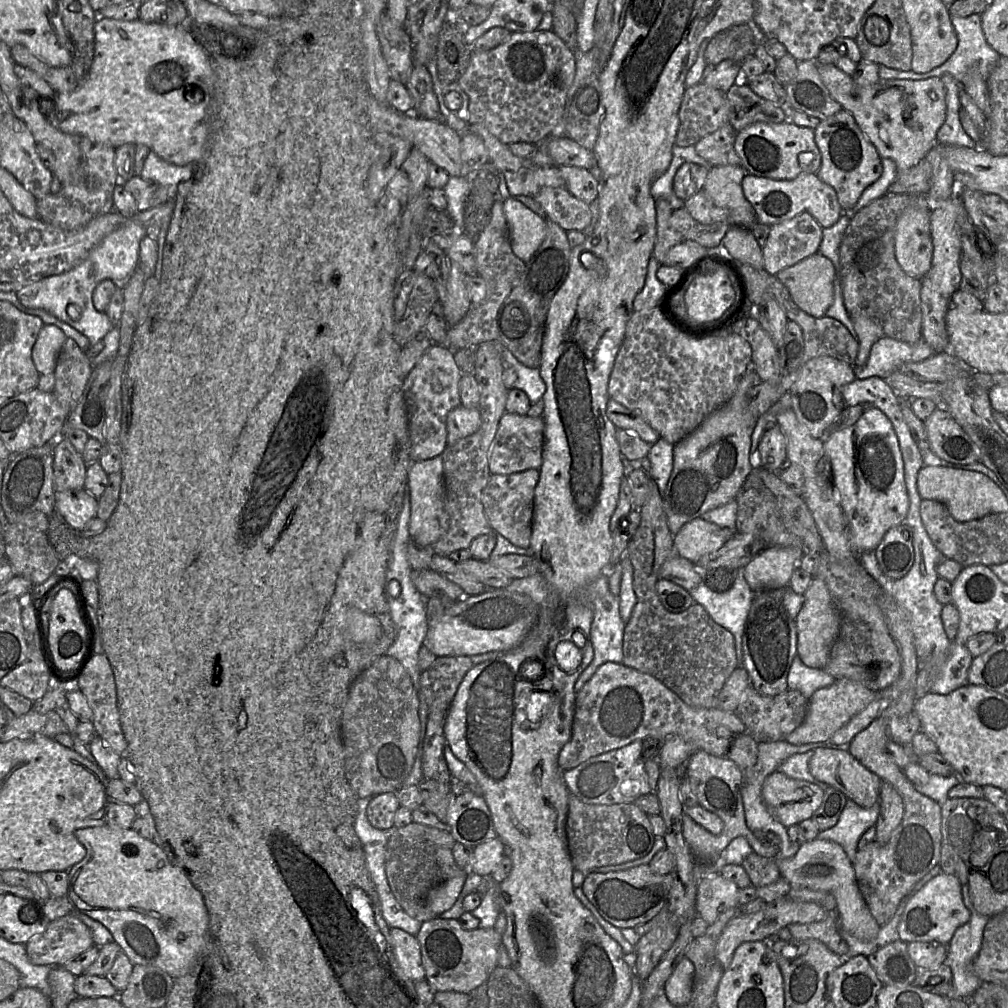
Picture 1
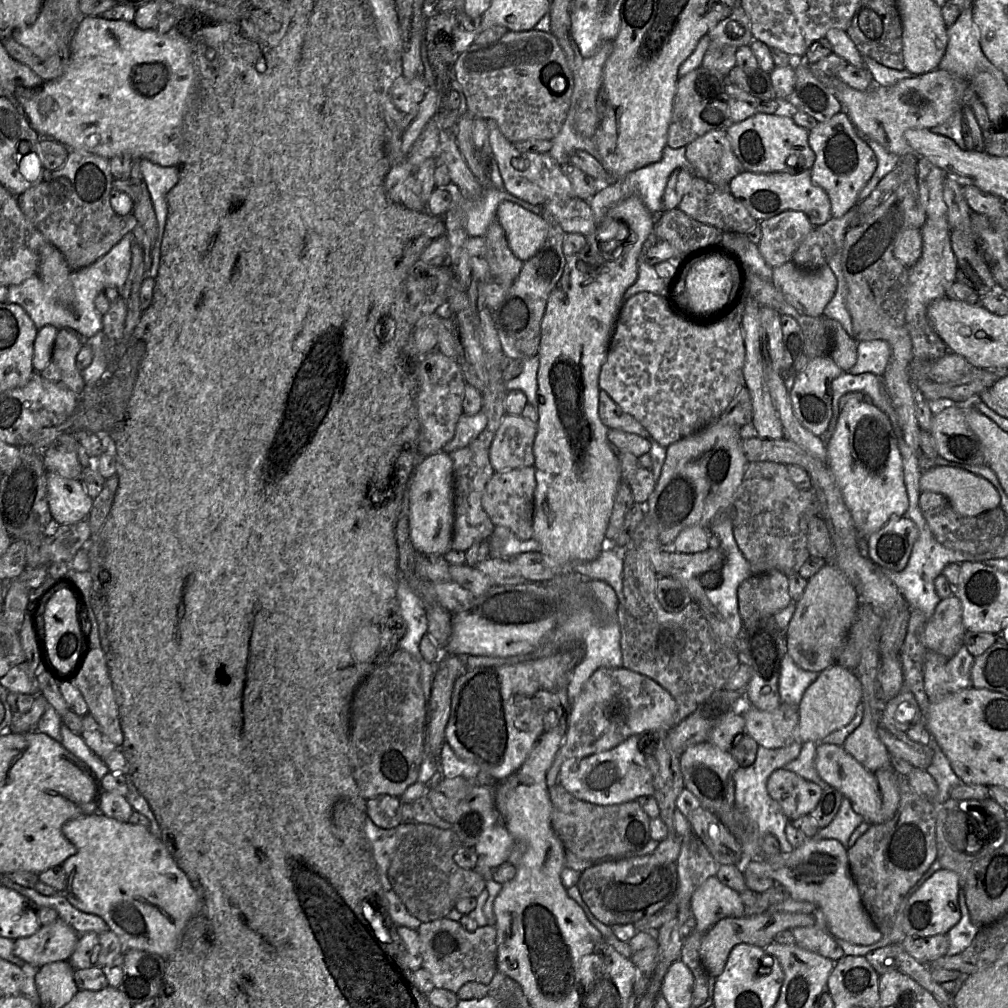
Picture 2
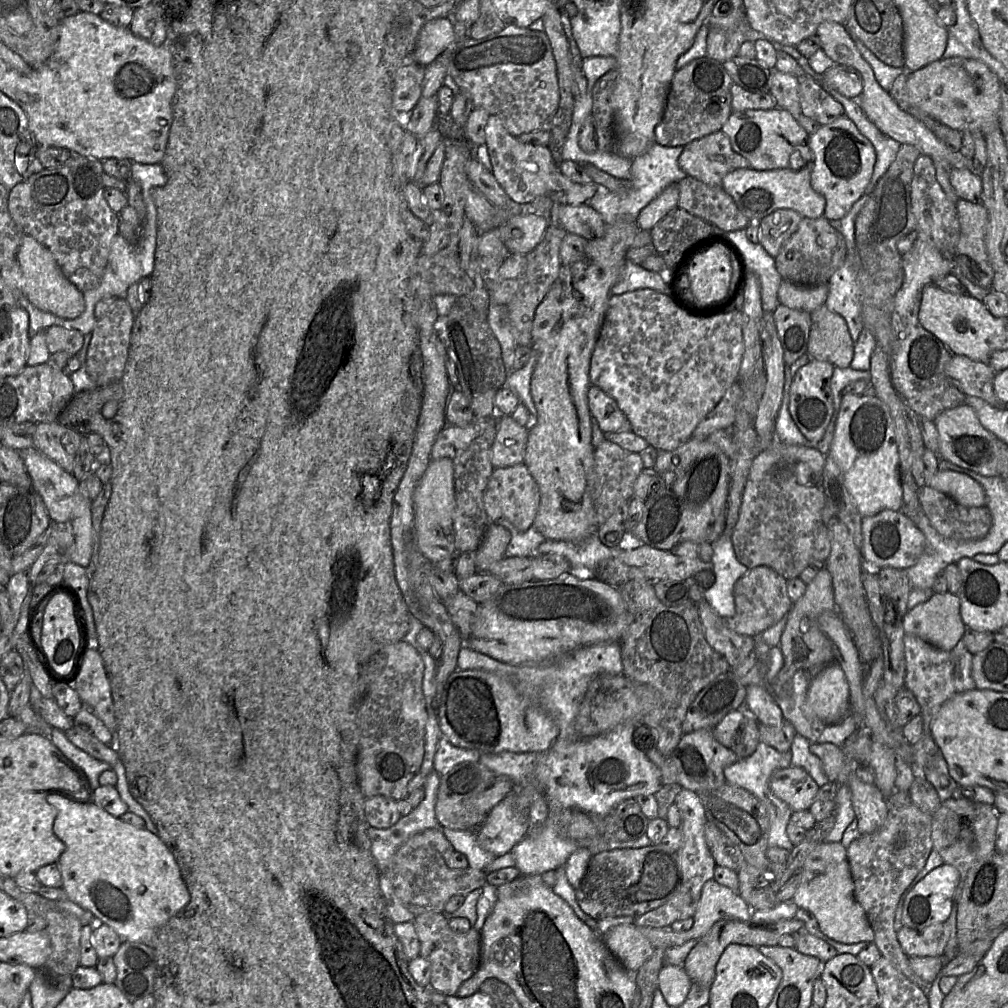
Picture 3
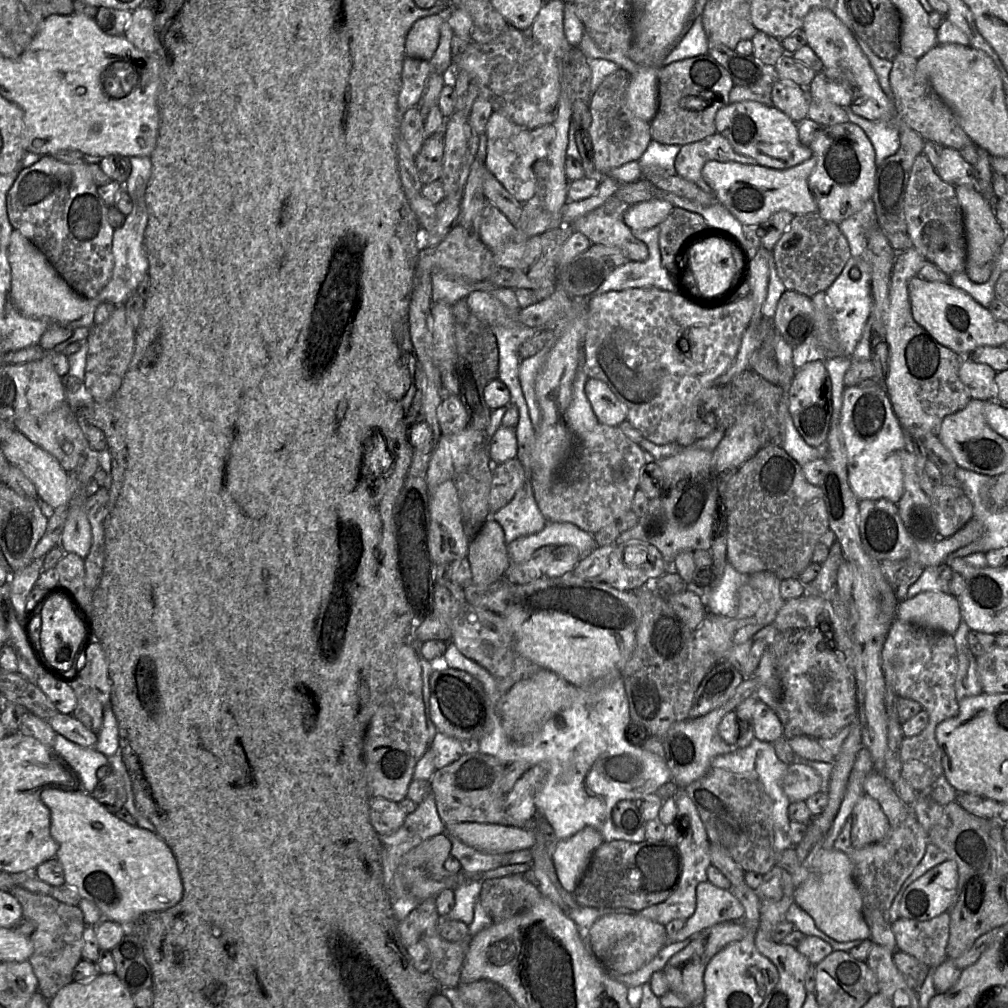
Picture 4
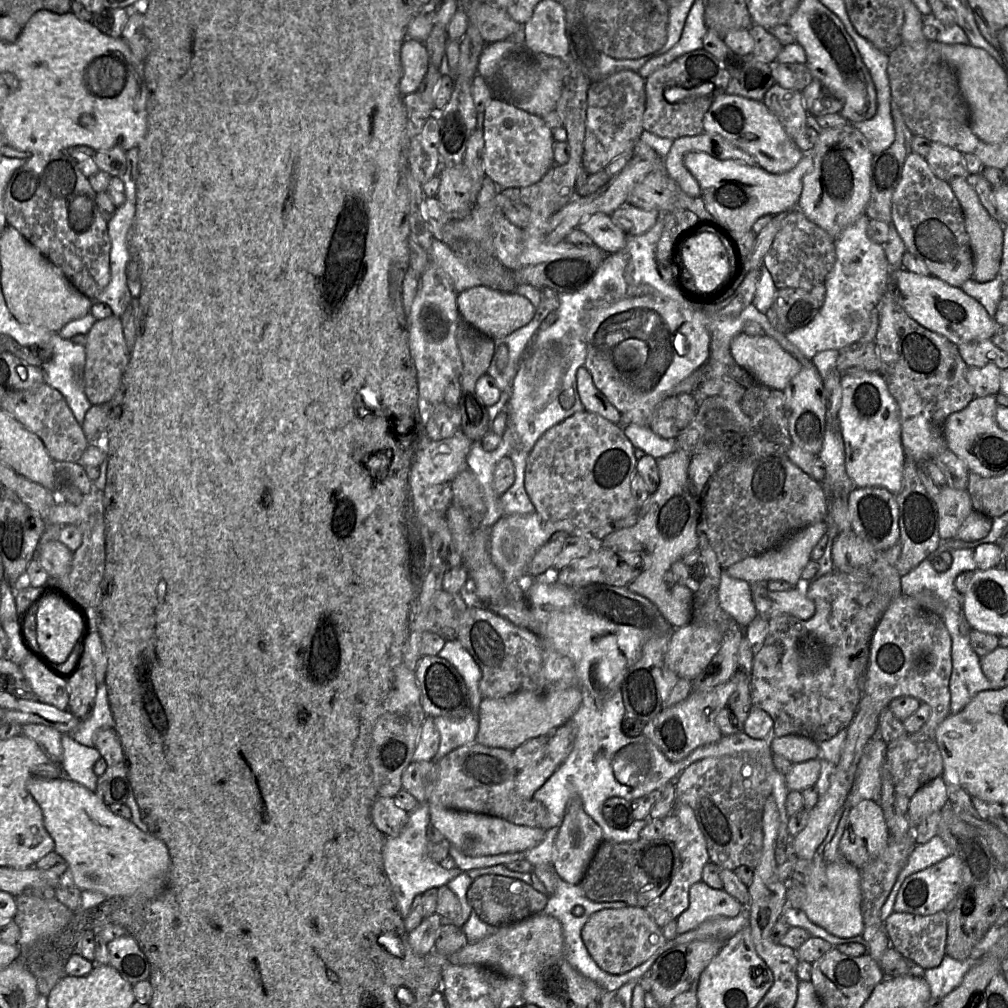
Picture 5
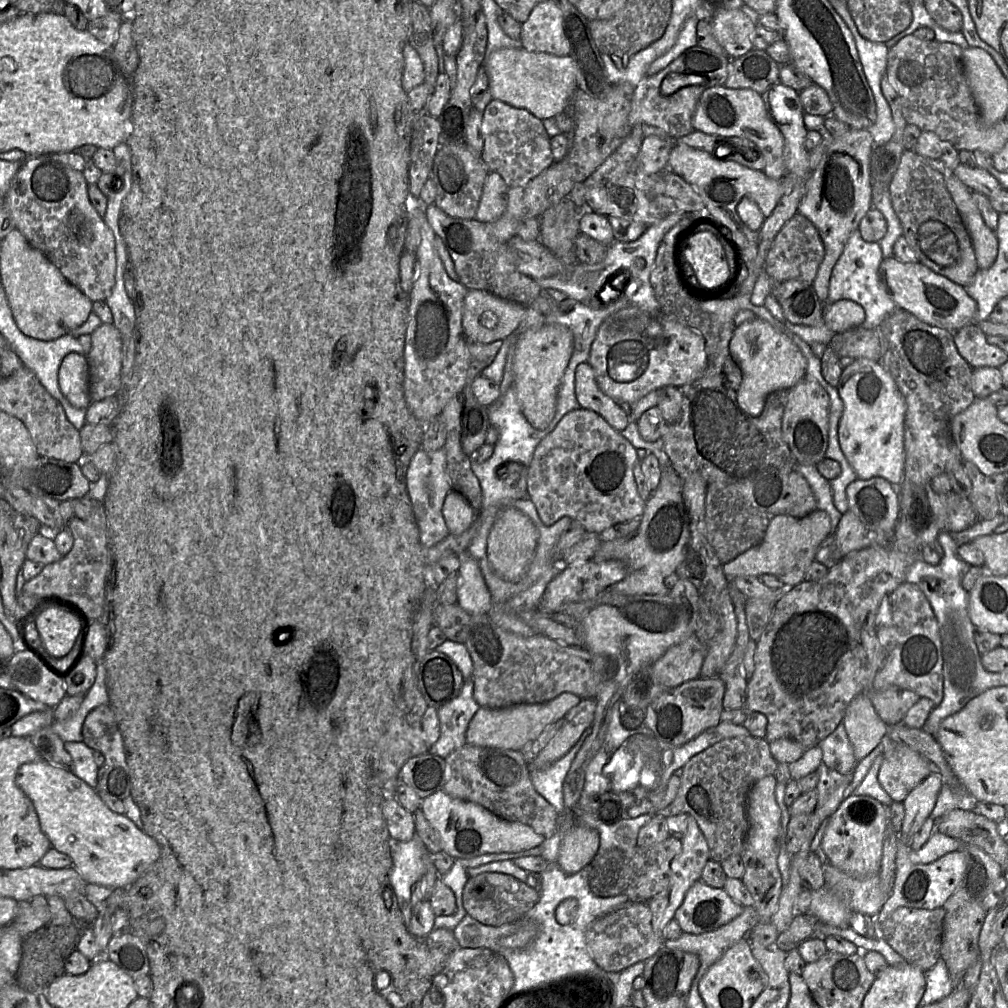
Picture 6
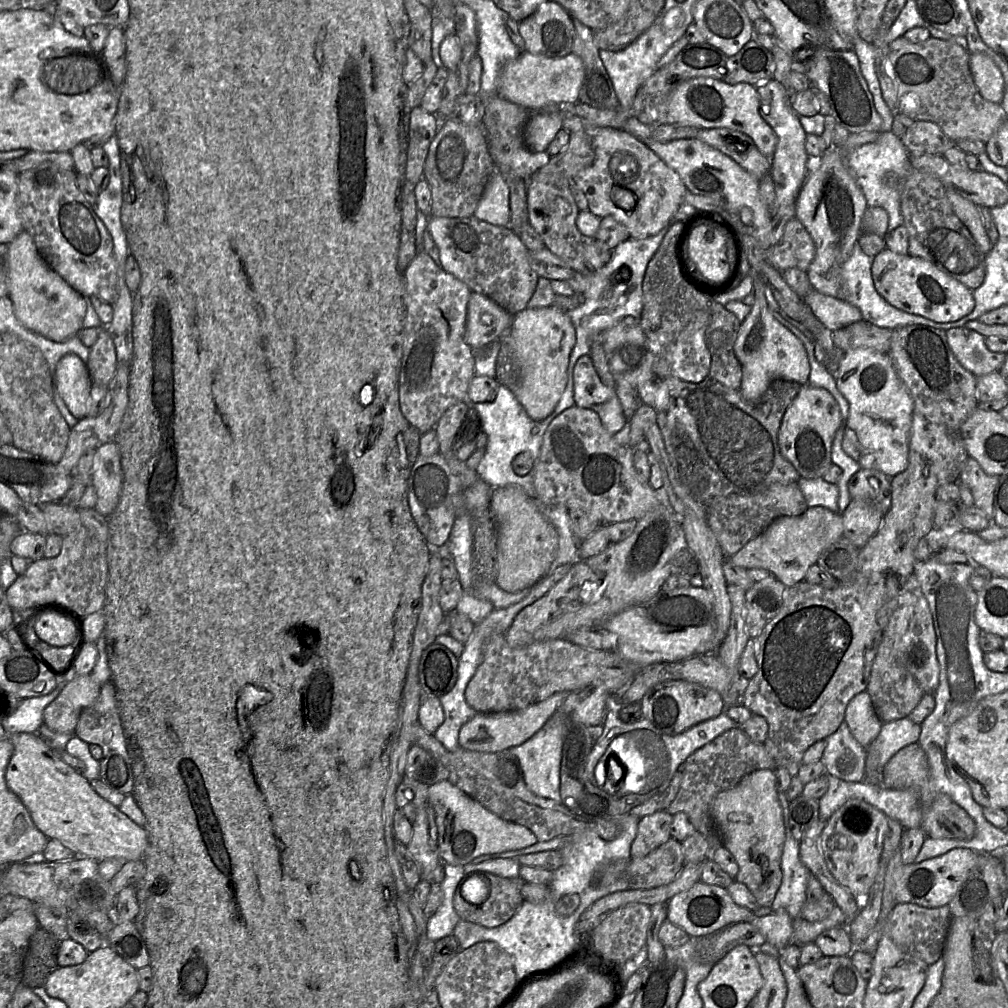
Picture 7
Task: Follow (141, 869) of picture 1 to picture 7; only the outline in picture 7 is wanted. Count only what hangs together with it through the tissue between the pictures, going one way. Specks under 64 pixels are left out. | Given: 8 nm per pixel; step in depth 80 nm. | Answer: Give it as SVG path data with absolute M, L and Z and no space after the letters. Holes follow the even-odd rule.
M16 733L9 735L8 738L14 750L5 772L6 784L24 804L35 826L48 839L59 840L77 856L96 861L109 858L120 858L125 861L143 859L148 846L148 835L144 827L138 826L117 807L98 795L90 781L66 764L58 752L37 733Z

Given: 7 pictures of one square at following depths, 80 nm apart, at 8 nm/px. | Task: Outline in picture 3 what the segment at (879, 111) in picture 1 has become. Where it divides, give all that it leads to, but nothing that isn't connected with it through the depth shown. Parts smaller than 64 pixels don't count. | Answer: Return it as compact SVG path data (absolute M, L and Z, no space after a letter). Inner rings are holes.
M941 58L909 72L906 90L913 108L960 132L982 132L999 119L1001 93L998 77L985 63L976 59Z

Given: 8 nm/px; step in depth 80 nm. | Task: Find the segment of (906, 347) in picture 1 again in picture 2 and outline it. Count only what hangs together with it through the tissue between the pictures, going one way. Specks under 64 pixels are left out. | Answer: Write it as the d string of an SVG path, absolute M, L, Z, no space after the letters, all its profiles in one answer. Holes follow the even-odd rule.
M884 340L857 342L857 361L849 372L857 375L866 372L883 376L891 357L891 347Z

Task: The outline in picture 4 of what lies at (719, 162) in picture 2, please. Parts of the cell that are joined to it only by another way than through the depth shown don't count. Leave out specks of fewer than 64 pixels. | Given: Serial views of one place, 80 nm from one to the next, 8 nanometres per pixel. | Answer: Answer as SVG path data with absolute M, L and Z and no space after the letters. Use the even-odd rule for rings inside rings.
M716 132L700 141L681 146L674 162L677 175L699 186L706 193L713 193L713 189L703 177L702 169L708 161L739 162L755 164L755 159L736 152L720 133Z

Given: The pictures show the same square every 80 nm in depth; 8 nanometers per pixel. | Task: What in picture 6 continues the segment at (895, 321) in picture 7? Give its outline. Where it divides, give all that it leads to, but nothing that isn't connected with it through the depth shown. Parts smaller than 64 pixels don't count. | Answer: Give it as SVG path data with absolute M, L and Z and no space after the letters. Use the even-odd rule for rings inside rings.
M859 229L854 231L834 266L830 278L828 299L824 304L839 300L853 301L859 304L865 312L865 320L859 326L865 329L878 329L886 317L897 309L879 275L883 258L880 243L866 242Z

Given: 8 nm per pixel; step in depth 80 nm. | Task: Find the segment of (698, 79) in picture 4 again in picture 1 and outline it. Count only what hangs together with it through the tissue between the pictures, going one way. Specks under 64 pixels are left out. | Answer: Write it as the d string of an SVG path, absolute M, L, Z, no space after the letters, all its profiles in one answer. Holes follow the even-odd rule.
M703 82L686 88L679 110L679 129L675 145L695 146L702 138L728 123L726 93Z

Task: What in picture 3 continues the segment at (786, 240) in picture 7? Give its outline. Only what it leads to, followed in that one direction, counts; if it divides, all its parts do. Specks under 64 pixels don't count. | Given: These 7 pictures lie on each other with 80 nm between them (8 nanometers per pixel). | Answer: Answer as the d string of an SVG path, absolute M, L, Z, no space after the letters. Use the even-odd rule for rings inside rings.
M803 217L797 230L775 257L775 263L783 280L799 285L817 286L829 282L836 270L844 264L846 256L847 245L843 235L826 217Z

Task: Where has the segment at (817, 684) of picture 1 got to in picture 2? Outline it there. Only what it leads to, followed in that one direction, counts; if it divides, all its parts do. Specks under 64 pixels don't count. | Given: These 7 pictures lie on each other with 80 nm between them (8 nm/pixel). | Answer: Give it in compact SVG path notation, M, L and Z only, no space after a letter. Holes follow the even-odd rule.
M789 655L781 660L779 695L781 703L799 706L807 688L817 679L819 673L798 667Z

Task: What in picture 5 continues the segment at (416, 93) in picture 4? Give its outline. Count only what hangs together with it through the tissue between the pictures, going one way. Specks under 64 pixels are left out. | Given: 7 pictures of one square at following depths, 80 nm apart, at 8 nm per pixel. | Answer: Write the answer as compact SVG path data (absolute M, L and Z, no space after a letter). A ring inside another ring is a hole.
M406 39L401 48L403 67L400 92L403 96L418 91L429 68L428 51L425 44Z

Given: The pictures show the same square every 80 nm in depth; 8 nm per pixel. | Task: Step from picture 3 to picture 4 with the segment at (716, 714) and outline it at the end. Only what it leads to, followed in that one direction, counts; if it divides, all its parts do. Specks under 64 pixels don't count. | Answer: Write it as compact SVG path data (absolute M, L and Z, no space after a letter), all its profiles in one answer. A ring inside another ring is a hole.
M725 659L718 660L695 692L688 718L702 717L733 697L743 681L741 672Z

